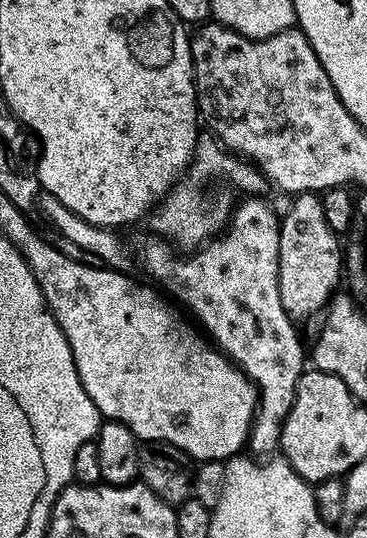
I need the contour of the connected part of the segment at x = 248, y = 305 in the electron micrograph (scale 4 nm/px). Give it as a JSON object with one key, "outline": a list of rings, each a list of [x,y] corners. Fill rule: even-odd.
{"outline":[[[262,197],[243,198],[246,200],[244,200],[243,203],[235,209],[234,216],[232,216],[230,219],[230,224],[228,224],[229,219],[225,224],[225,227],[227,226],[226,232],[224,232],[224,227],[224,230],[221,233],[215,234],[213,239],[203,243],[202,246],[197,248],[197,250],[195,250],[193,253],[183,254],[186,255],[183,257],[183,259],[181,259],[181,257],[178,255],[173,255],[173,253],[178,253],[175,253],[172,250],[171,244],[167,242],[167,240],[161,237],[153,237],[154,239],[148,240],[147,243],[142,247],[142,267],[147,271],[148,274],[151,275],[152,278],[155,279],[153,282],[157,284],[157,286],[161,288],[163,292],[171,291],[171,293],[166,293],[169,293],[171,296],[173,296],[175,300],[178,298],[179,301],[191,311],[189,314],[193,316],[195,320],[197,320],[197,322],[200,324],[201,330],[205,332],[207,336],[209,336],[214,346],[217,347],[222,354],[228,356],[229,359],[231,359],[231,361],[235,363],[236,366],[239,367],[239,369],[243,371],[250,380],[253,381],[255,387],[258,389],[258,409],[254,412],[254,425],[250,429],[248,451],[249,454],[254,457],[270,457],[279,450],[282,441],[282,426],[284,425],[284,421],[288,417],[288,413],[294,404],[296,389],[298,388],[298,382],[300,381],[300,377],[302,376],[304,370],[304,364],[302,364],[302,343],[300,340],[298,340],[297,329],[294,328],[297,327],[295,320],[290,319],[288,317],[288,313],[284,309],[284,305],[280,305],[280,289],[278,288],[278,254],[280,253],[280,233],[278,232],[278,224],[280,222],[280,215],[277,210],[274,212],[264,200],[258,198]]]}

